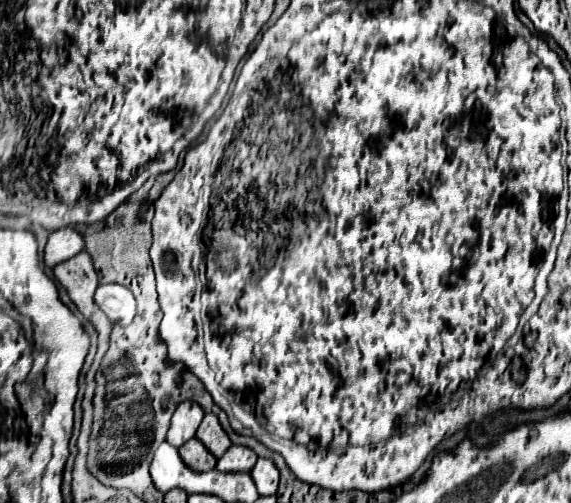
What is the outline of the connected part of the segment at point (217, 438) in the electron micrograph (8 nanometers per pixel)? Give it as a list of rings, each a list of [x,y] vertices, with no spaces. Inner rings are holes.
[[[204,415],[204,421],[200,423],[196,431],[196,439],[204,443],[204,447],[218,459],[232,443],[226,435],[226,431],[220,427],[216,415]]]

